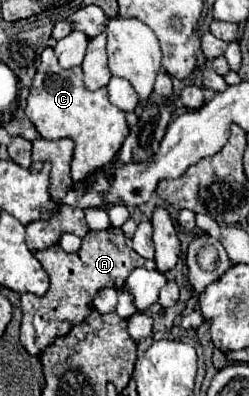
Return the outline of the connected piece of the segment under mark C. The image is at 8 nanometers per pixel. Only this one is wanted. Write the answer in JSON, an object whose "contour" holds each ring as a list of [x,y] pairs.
{"contour":[[[51,47],[41,53],[41,63],[33,77],[25,115],[31,119],[43,139],[59,141],[61,137],[69,137],[75,143],[75,153],[71,161],[73,183],[87,179],[93,171],[111,163],[115,153],[121,149],[125,137],[129,135],[125,113],[107,99],[107,89],[103,87],[93,93],[87,91],[83,85],[81,67],[61,69]]]}

